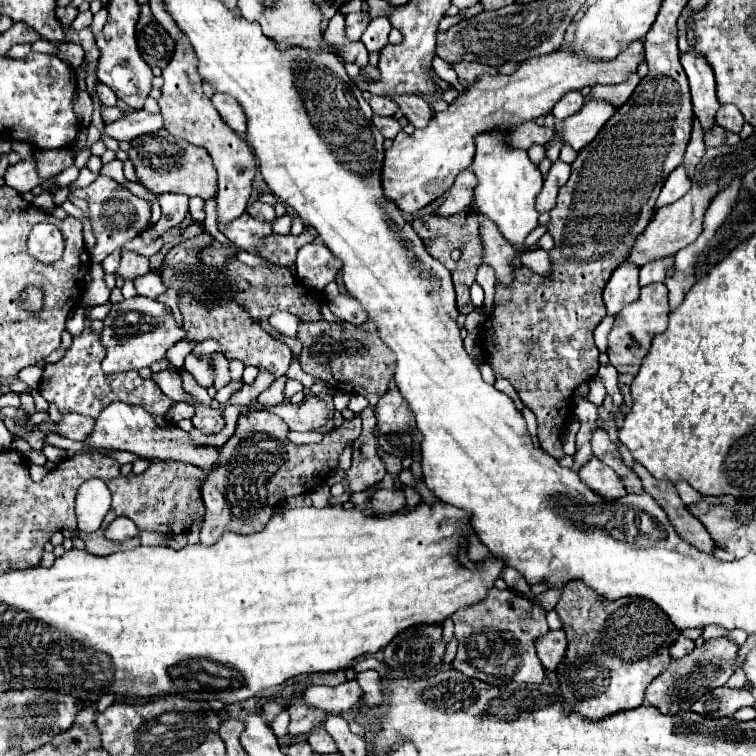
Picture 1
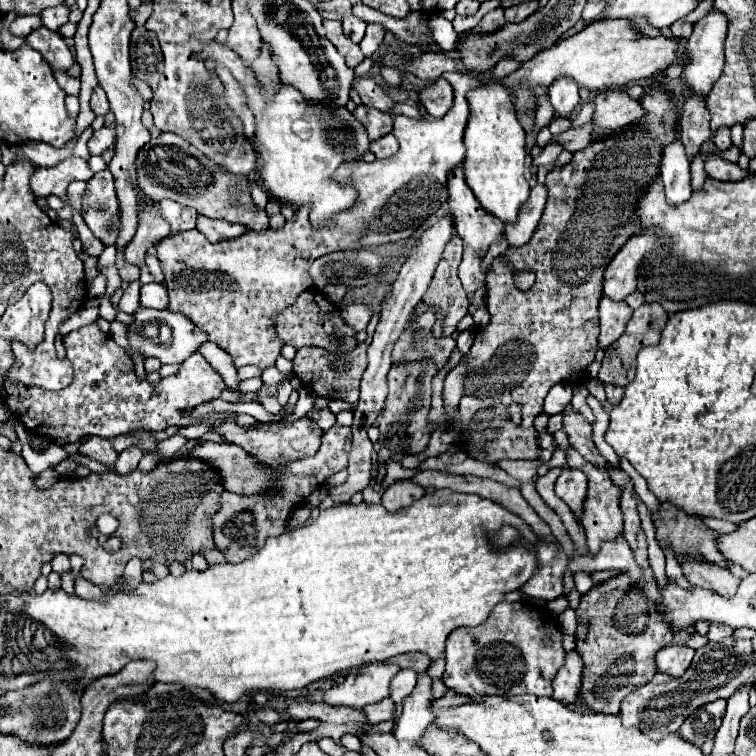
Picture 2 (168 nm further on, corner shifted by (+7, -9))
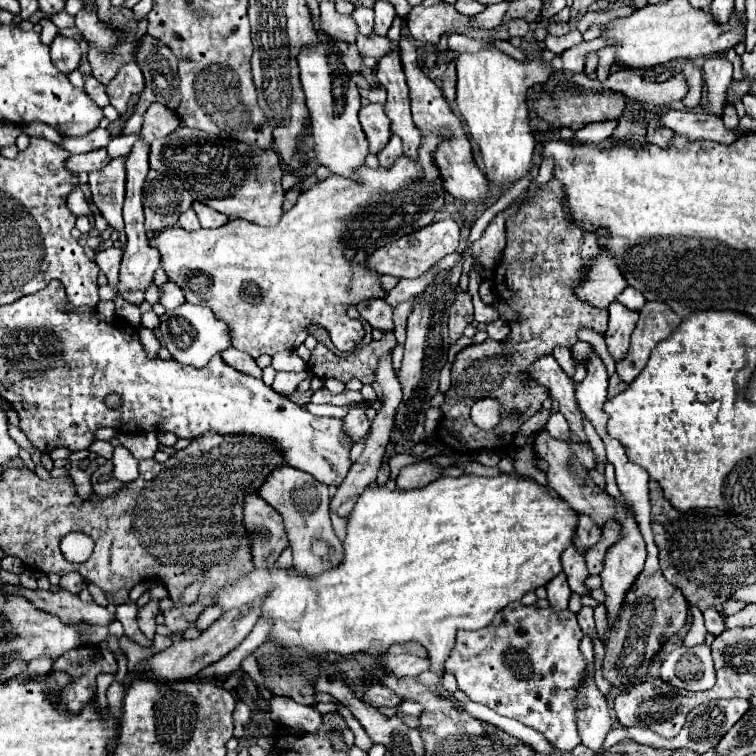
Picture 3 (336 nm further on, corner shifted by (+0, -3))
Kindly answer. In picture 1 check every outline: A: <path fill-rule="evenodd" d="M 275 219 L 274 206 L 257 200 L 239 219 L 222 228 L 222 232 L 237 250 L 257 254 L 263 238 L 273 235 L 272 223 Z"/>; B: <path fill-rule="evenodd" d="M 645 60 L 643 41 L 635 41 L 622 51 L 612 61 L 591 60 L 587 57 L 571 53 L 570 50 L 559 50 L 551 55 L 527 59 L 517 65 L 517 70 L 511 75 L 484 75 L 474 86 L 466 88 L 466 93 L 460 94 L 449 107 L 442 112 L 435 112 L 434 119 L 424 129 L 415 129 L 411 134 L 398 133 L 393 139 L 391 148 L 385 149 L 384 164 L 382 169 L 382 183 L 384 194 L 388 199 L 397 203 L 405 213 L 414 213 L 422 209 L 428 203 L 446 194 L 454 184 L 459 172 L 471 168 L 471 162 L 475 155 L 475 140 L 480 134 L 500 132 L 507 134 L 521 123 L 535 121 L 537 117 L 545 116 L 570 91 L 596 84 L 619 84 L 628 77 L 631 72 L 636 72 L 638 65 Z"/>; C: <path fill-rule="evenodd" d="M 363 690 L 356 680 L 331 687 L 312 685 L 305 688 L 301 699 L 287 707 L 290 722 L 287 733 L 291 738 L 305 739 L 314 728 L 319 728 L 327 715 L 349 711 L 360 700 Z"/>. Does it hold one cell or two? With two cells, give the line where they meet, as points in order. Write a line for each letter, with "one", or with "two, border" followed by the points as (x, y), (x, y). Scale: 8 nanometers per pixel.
A: two, border (246, 210), (258, 220), (268, 221), (271, 224)
B: one
C: two, border (301, 698), (310, 708), (323, 710), (327, 714)

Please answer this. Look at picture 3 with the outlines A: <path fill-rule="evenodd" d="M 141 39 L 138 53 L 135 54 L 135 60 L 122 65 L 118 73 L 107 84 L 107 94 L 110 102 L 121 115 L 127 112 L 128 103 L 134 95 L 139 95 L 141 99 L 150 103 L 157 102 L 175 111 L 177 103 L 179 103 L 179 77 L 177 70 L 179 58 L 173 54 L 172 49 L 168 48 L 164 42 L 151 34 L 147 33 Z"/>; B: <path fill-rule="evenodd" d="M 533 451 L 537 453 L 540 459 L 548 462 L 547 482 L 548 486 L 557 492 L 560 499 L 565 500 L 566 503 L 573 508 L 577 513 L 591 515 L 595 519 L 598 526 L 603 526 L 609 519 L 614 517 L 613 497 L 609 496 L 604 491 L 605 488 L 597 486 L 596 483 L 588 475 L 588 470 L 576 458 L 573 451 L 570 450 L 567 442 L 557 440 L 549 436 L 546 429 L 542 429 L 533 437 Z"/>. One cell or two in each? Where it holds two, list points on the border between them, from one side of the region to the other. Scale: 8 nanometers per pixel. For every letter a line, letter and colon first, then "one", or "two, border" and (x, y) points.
A: two, border (134, 60), (144, 81), (144, 89), (138, 94)
B: one

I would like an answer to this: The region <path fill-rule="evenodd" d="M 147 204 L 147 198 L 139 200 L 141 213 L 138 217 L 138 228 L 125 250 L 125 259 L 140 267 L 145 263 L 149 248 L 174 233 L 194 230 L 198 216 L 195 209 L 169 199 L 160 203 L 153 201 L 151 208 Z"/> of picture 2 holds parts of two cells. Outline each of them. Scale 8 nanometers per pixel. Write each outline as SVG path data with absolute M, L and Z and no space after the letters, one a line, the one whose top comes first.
M147 198L139 200L141 213L138 217L138 228L125 250L125 259L140 267L145 263L149 248L173 234L170 224L163 218L158 202L151 202L151 208L147 204Z
M165 199L158 203L163 218L170 224L172 233L194 230L198 212L188 206L182 206L173 200Z

